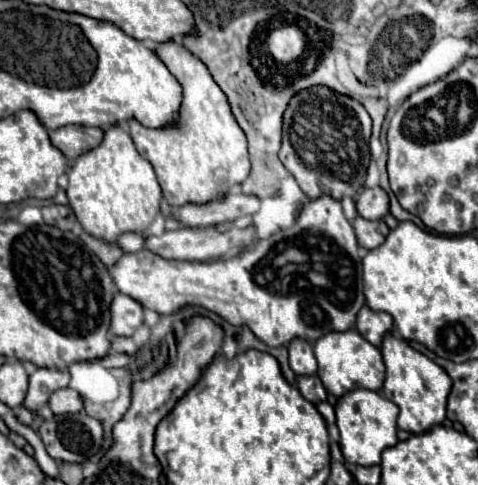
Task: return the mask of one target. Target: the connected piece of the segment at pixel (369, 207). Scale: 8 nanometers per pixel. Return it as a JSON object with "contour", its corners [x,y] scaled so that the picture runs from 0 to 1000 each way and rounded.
{"contour":[[[795,384],[762,388],[745,412],[745,429],[749,441],[766,454],[795,454],[816,433],[816,408]]]}

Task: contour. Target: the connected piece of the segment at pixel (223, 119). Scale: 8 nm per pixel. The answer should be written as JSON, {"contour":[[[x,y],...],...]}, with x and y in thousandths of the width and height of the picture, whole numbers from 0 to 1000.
{"contour":[[[368,82],[331,91],[322,107],[381,177],[372,247],[356,260],[305,264],[289,247],[272,243],[272,280],[293,322],[318,338],[351,421],[427,421],[460,408],[477,396],[477,388],[498,384],[523,359],[515,276],[481,227],[477,198],[460,186],[435,136],[414,115],[397,111]]]}

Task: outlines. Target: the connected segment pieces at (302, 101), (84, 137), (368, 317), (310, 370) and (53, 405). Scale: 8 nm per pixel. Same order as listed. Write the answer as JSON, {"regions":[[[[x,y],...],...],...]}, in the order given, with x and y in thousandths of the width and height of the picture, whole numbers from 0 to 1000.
{"regions":[[[[674,177],[649,181],[619,194],[603,227],[594,231],[594,285],[586,305],[586,330],[649,412],[669,404],[695,404],[699,412],[741,408],[762,388],[766,346],[774,338],[774,276],[778,247],[753,210]]],[[[146,256],[146,260],[130,260],[117,268],[100,272],[109,301],[117,301],[138,330],[155,330],[163,326],[172,313],[197,305],[209,297],[218,272],[209,264],[192,264],[192,260],[163,260],[163,256]]],[[[762,631],[749,643],[749,660],[745,660],[745,680],[787,718],[799,713],[799,701],[812,685],[824,680],[824,660],[816,647],[808,643],[782,643],[770,631]]],[[[611,701],[603,713],[603,730],[607,730],[607,759],[623,771],[623,775],[653,775],[661,771],[661,738],[653,726],[653,713],[636,701]]],[[[130,800],[130,804],[117,804],[113,812],[105,812],[100,837],[113,854],[155,854],[172,841],[172,821],[155,804]]]]}

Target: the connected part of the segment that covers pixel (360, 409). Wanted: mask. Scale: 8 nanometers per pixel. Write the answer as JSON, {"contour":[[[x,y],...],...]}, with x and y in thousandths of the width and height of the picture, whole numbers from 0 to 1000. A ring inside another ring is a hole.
{"contour":[[[741,804],[715,816],[703,837],[703,874],[711,882],[711,924],[724,953],[753,961],[795,957],[799,932],[833,911],[828,862],[833,862],[833,837],[808,825],[795,808]]]}

